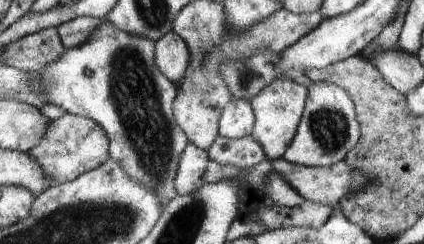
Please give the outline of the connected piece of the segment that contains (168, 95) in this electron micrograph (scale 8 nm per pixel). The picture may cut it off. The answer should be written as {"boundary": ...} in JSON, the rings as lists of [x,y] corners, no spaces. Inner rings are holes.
{"boundary":[[[105,18],[85,43],[66,49],[63,59],[49,65],[43,73],[37,73],[37,79],[41,93],[49,104],[57,105],[70,114],[97,121],[105,129],[105,133],[108,133],[111,157],[121,163],[131,179],[145,183],[153,191],[157,191],[161,195],[163,207],[167,207],[175,197],[179,197],[176,187],[177,172],[181,167],[181,155],[190,141],[174,114],[173,103],[176,101],[178,86],[157,69],[155,45],[156,42],[152,39],[135,37]]]}

